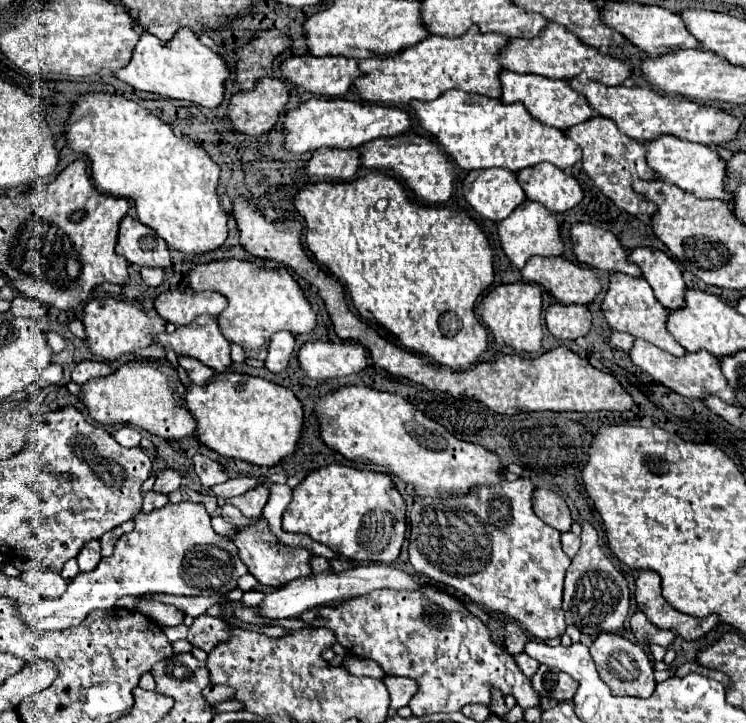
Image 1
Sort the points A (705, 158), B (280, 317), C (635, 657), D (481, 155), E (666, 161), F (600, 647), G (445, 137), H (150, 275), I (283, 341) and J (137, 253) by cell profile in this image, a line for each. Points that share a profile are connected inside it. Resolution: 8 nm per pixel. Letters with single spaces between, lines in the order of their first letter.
A E
B
C F
D G
H
I
J

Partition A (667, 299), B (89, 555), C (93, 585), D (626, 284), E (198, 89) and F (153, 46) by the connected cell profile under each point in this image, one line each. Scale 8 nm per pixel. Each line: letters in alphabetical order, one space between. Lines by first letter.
A
B
C
D
E F

